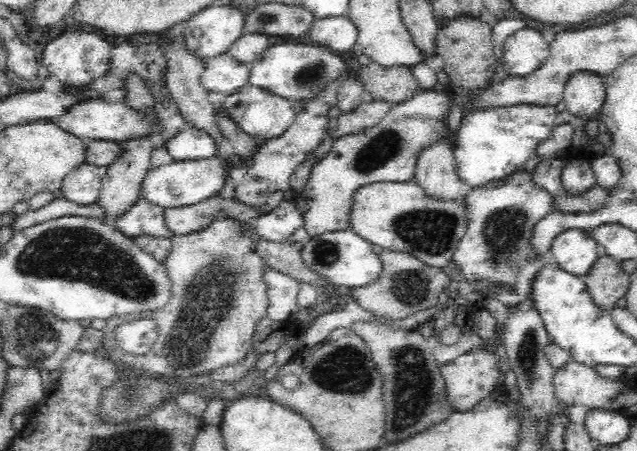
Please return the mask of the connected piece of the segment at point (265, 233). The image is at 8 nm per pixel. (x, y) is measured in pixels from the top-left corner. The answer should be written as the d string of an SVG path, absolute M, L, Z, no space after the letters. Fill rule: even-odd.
M283 200L266 214L256 216L253 220L257 233L268 240L284 242L291 233L302 224L300 213L291 201Z

